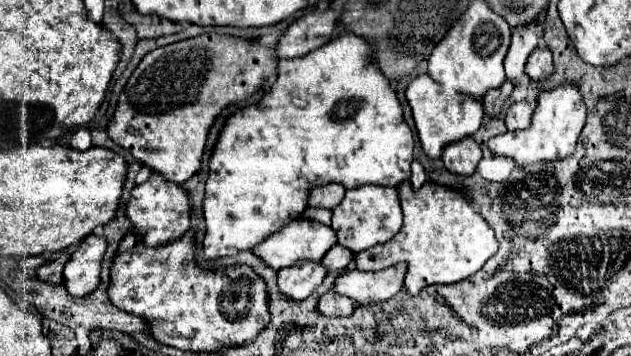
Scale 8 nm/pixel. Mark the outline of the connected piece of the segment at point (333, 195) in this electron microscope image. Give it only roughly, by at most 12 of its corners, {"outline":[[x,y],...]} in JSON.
{"outline":[[341,184],[319,186],[309,194],[309,206],[333,210],[341,204]]}

